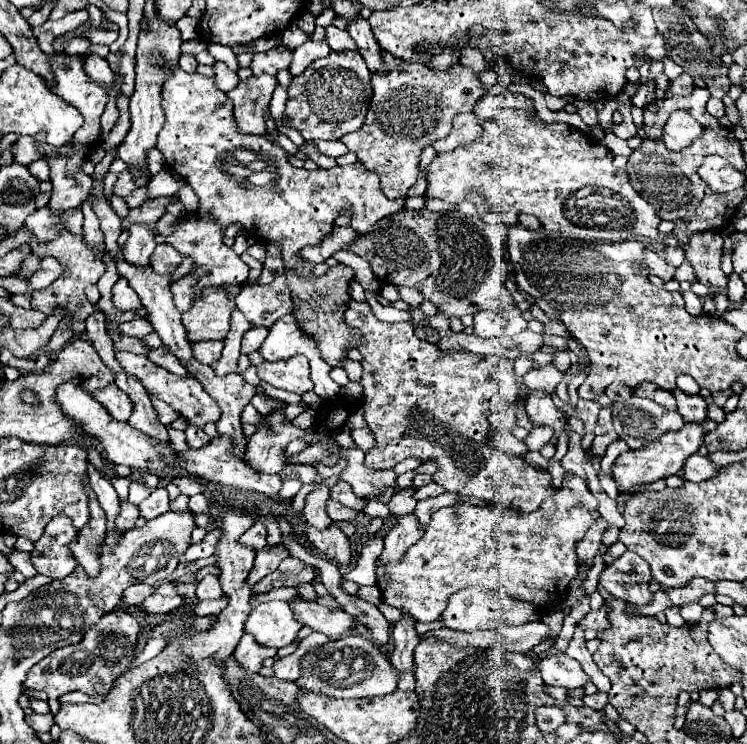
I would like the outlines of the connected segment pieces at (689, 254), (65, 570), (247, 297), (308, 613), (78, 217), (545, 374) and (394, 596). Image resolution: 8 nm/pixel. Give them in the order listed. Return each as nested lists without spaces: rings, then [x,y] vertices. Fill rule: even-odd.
[[[704,230],[700,234],[692,234],[690,242],[684,246],[686,260],[692,266],[696,280],[708,286],[708,298],[712,300],[720,290],[726,290],[728,286],[728,278],[720,270],[722,246],[724,240],[720,230]]]
[[[64,514],[54,516],[46,528],[42,538],[34,544],[30,552],[30,562],[38,570],[38,574],[48,576],[52,580],[62,580],[76,568],[76,560],[70,552],[70,542],[76,538],[76,528],[70,518]]]
[[[284,276],[266,286],[244,286],[236,306],[252,326],[264,328],[270,328],[272,322],[294,310],[294,302],[290,298],[288,286],[284,284]]]
[[[296,598],[290,602],[290,608],[296,614],[296,620],[300,620],[304,626],[310,626],[316,632],[322,632],[326,636],[344,636],[348,630],[354,630],[356,620],[344,612],[344,610],[330,610],[322,608],[316,602],[308,602],[302,598]]]
[[[80,208],[76,209],[70,214],[70,211],[65,215],[63,223],[66,225],[66,228],[73,234],[82,235],[82,224],[84,220],[83,213]]]
[[[538,366],[524,376],[524,384],[530,390],[540,390],[550,396],[556,392],[556,386],[560,384],[560,380],[562,380],[562,374],[554,366]]]
[[[568,476],[562,488],[530,514],[472,504],[440,508],[432,514],[424,536],[406,550],[404,560],[380,566],[376,558],[382,600],[426,624],[440,618],[454,592],[480,586],[484,594],[502,590],[510,598],[532,602],[542,614],[552,602],[566,598],[568,586],[578,572],[576,544],[596,520],[596,510],[596,498],[578,476]]]

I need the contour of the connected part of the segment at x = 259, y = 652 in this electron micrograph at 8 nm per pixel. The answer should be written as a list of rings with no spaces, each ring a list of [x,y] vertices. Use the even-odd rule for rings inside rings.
[[[244,634],[242,640],[238,642],[236,650],[234,650],[234,660],[244,670],[248,670],[250,674],[256,674],[256,672],[260,672],[262,662],[266,658],[274,658],[276,652],[278,652],[276,648],[266,648],[266,646],[256,644],[256,640],[252,638],[252,634]]]

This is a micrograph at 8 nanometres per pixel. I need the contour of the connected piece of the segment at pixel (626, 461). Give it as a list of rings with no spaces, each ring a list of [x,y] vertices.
[[[686,424],[680,432],[676,434],[664,434],[662,438],[658,438],[656,442],[650,442],[648,446],[644,448],[638,448],[638,450],[628,450],[624,452],[612,466],[612,476],[618,484],[618,490],[620,492],[630,492],[630,490],[644,490],[646,484],[652,484],[656,480],[662,480],[666,476],[672,476],[672,474],[678,474],[680,468],[684,466],[684,460],[698,452],[700,444],[702,444],[702,436],[704,436],[704,430],[700,424]]]

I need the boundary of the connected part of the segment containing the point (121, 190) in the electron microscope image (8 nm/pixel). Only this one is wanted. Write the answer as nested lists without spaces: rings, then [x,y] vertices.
[[[126,170],[126,172],[122,172],[122,174],[118,176],[118,182],[116,182],[116,186],[114,186],[114,192],[116,192],[118,196],[128,196],[132,190],[136,190],[136,184],[134,184],[134,178],[132,178],[130,170]]]

